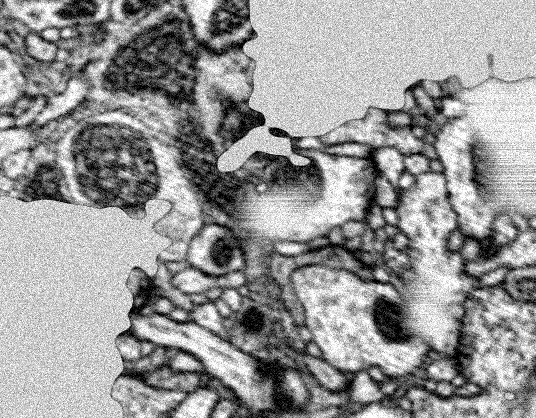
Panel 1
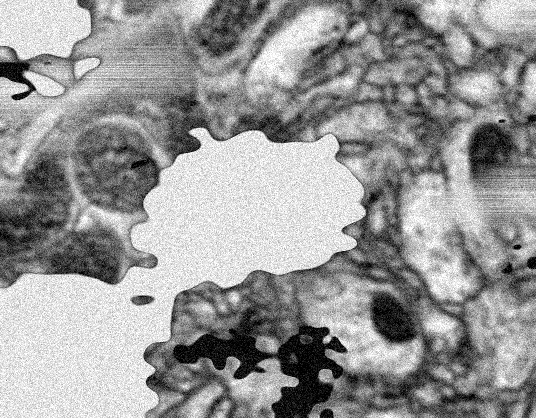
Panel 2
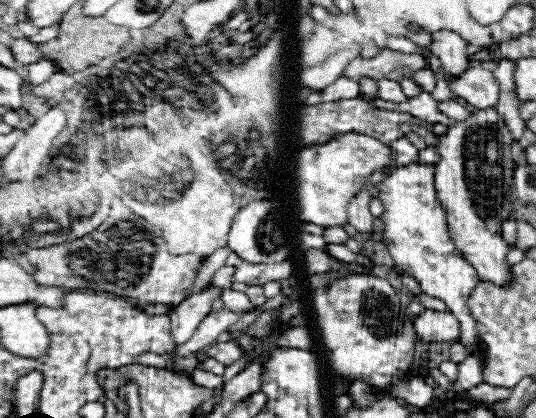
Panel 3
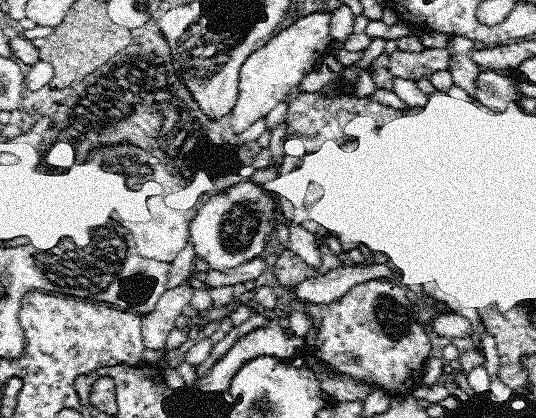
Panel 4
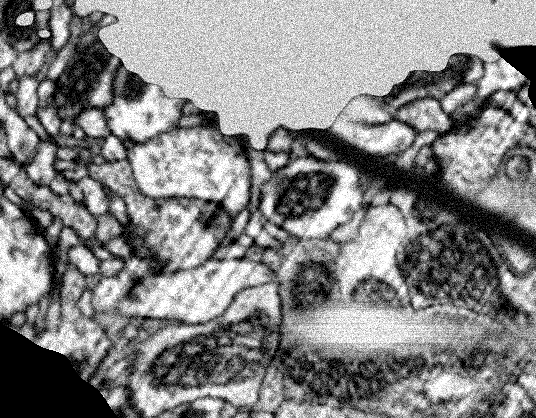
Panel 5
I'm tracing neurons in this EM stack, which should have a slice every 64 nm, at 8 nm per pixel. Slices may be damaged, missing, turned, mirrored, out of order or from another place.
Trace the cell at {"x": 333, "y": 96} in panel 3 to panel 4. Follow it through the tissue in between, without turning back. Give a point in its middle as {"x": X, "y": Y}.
{"x": 365, "y": 87}

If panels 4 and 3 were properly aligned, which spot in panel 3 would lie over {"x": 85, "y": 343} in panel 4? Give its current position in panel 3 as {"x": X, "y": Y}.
{"x": 110, "y": 339}

